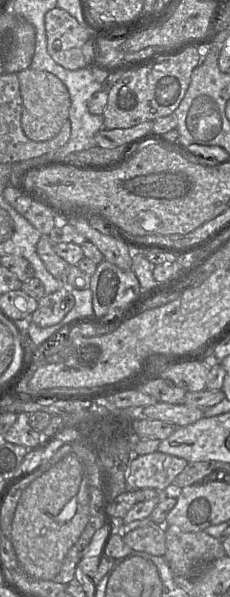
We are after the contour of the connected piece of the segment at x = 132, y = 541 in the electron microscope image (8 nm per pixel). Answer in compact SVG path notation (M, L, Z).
M152 521L124 534L123 540L132 550L153 556L164 556L166 551L165 527Z

